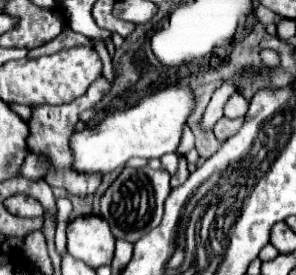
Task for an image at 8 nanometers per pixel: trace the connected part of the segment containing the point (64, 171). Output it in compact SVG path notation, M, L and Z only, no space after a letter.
M100 76L84 96L76 98L70 104L62 104L62 106L42 106L42 108L34 108L32 110L32 120L28 122L30 126L30 136L28 136L28 148L34 154L44 154L50 162L50 170L46 172L44 180L52 186L52 188L62 188L72 196L90 196L96 192L96 188L102 182L102 174L86 174L86 172L76 172L76 168L72 168L72 148L70 148L70 136L74 134L74 126L78 122L78 114L88 110L90 106L94 106L96 102L100 102L100 98L110 90L110 82Z

